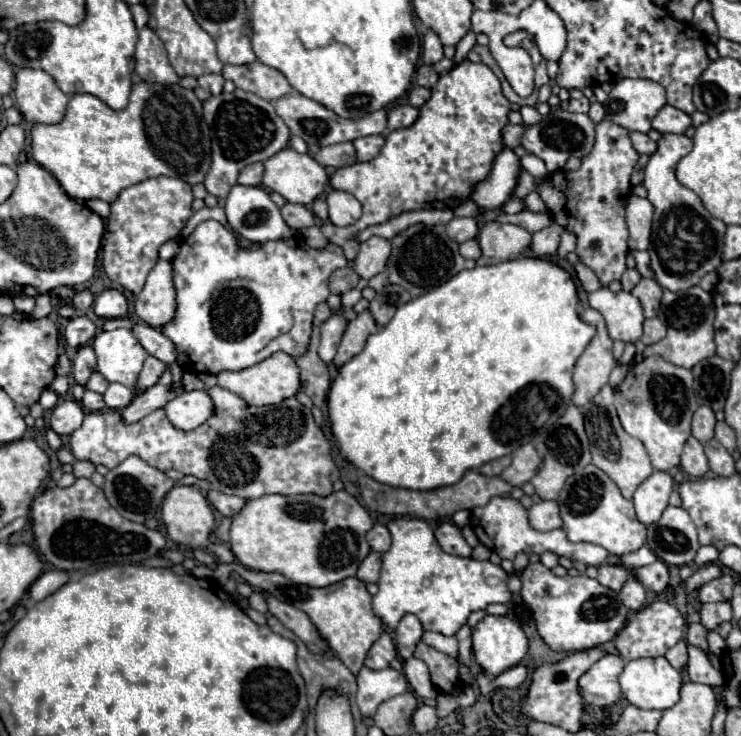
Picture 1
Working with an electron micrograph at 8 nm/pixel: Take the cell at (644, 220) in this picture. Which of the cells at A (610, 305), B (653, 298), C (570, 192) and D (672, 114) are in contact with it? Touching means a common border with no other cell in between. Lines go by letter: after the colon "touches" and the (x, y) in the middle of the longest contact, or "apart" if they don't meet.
A: apart
B: apart
C: touches (626, 223)
D: apart

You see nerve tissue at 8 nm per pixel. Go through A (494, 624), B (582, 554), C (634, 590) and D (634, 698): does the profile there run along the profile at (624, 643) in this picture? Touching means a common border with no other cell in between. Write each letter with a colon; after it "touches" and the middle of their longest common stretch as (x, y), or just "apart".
A: apart
B: apart
C: touches (639, 609)
D: touches (644, 657)

